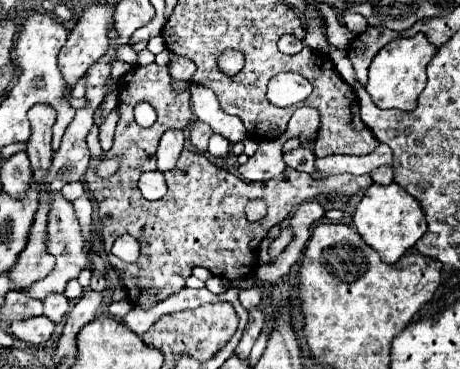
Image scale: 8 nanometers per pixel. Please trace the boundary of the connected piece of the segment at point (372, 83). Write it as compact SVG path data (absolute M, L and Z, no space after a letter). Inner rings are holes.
M417 33L407 39L395 39L379 55L375 55L371 67L369 67L369 81L367 81L367 93L381 109L401 109L401 111L413 111L417 107L417 97L425 89L427 75L425 69L435 55L437 47L427 41L423 33Z

